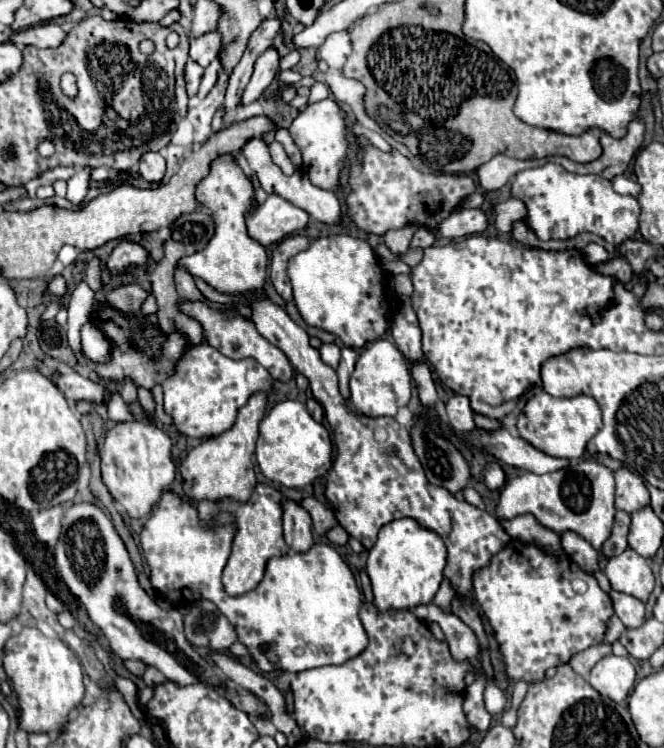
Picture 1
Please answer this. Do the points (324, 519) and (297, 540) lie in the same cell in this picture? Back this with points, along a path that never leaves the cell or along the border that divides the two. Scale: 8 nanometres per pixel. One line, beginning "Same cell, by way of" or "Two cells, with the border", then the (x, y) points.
Two cells, with the border (299, 500), (300, 504), (309, 512), (310, 518), (312, 519), (312, 532), (314, 532), (316, 536)

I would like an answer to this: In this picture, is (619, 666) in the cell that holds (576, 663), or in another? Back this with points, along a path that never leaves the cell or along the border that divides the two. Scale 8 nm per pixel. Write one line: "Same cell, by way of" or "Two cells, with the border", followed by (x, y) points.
Two cells, with the border (587, 679), (590, 675), (591, 669), (601, 659), (603, 659), (603, 657), (612, 654)

